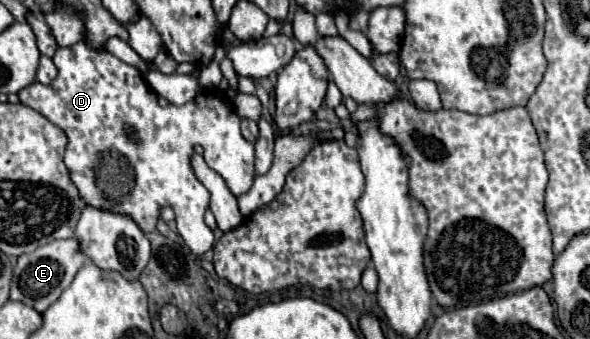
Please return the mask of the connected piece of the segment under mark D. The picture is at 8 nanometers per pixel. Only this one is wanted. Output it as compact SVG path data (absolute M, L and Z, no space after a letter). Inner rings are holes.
M86 39L78 41L76 45L70 45L70 47L58 49L56 55L54 55L52 59L54 59L54 65L58 67L58 75L56 75L56 79L54 79L50 85L32 83L32 85L24 87L24 89L18 93L18 97L20 97L20 103L24 103L24 105L36 109L40 115L44 115L48 121L52 121L54 125L58 125L58 127L68 135L68 147L66 147L66 161L64 161L64 163L66 163L66 167L68 167L68 171L70 171L70 177L72 177L74 185L76 185L78 191L80 191L80 197L82 197L88 205L92 205L92 207L100 207L100 209L110 209L110 211L116 211L116 213L132 215L132 219L138 223L138 227L140 227L144 233L154 231L156 221L158 221L158 215L160 215L160 209L162 209L164 205L168 205L168 207L174 209L178 233L180 233L180 236L183 238L186 245L190 247L190 251L196 253L196 255L204 255L204 253L208 253L208 251L212 249L212 245L214 245L214 231L204 223L204 211L206 211L206 205L208 205L208 193L206 193L206 187L196 179L196 175L194 175L194 171L192 171L192 167L190 167L190 155L192 155L192 149L194 149L194 145L198 145L198 143L202 143L202 147L208 147L208 145L210 145L210 147L218 149L214 143L220 143L220 139L216 139L218 135L214 135L214 133L226 133L226 131L228 131L228 133L230 133L230 143L226 143L226 145L250 145L250 147L246 147L246 153L252 151L252 143L248 143L248 141L242 137L242 133L240 133L240 117L236 115L236 111L234 111L232 103L228 101L226 93L224 93L222 89L218 89L218 87L202 89L202 93L198 93L190 103L160 107L160 105L158 105L158 95L148 87L146 79L142 79L142 73L140 73L134 65L122 63L118 57L110 55L106 49L94 49L94 47L90 47L90 43L88 43ZM126 123L132 125L132 127L136 129L136 137L140 139L138 143L136 143L136 141L130 141L130 139L126 137L126 133L122 131L122 125L126 125Z

